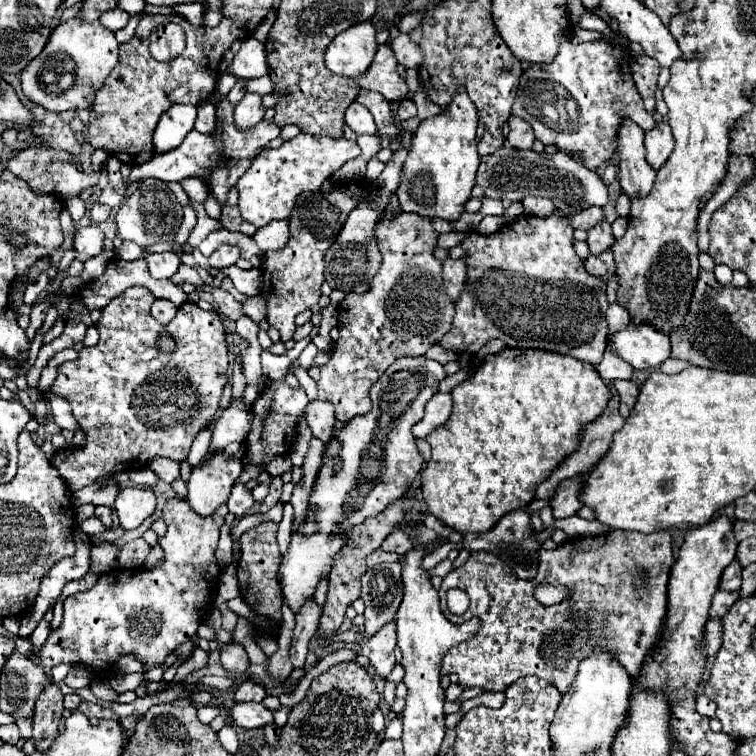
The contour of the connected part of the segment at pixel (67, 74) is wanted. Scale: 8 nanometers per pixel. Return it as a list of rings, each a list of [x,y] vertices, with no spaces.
[[[71,18],[55,26],[49,44],[21,74],[21,86],[29,100],[51,112],[91,108],[97,90],[119,62],[119,42],[115,34],[99,22],[79,22]]]

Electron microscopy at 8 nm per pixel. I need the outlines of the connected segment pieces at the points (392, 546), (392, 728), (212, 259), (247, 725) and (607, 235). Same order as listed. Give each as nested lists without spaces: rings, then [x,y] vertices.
[[[393,530],[381,544],[383,550],[389,550],[389,552],[397,552],[397,554],[407,554],[413,544],[409,540],[409,536],[403,532],[403,530]]]
[[[395,718],[389,721],[384,731],[384,740],[400,739],[403,733],[402,721]]]
[[[223,244],[209,256],[209,264],[213,268],[227,268],[233,266],[239,258],[241,258],[241,250],[237,244]]]
[[[255,702],[233,704],[231,716],[233,722],[245,730],[257,730],[273,724],[273,712],[267,710],[263,704],[255,704]]]
[[[601,220],[597,226],[587,230],[587,244],[591,254],[601,254],[603,250],[611,248],[611,242],[615,242],[611,234],[611,224],[607,220]]]

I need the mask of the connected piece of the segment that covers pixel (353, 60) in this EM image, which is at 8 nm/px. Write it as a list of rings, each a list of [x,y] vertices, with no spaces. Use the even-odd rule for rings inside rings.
[[[361,22],[339,34],[325,50],[325,66],[333,74],[357,78],[365,74],[377,52],[375,28],[371,22]]]

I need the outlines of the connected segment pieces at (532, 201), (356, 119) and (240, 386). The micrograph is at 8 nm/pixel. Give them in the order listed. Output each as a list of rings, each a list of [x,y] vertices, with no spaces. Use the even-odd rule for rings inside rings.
[[[527,196],[523,200],[523,208],[525,208],[525,214],[533,214],[533,216],[549,216],[551,212],[555,212],[555,206],[551,200],[535,198],[535,196]]]
[[[353,102],[353,104],[345,110],[345,124],[347,124],[357,136],[377,134],[377,126],[375,126],[369,110],[367,110],[365,106],[359,106],[357,102]]]
[[[237,362],[235,368],[233,368],[231,384],[233,384],[233,398],[235,400],[241,400],[243,398],[243,390],[245,390],[245,376],[241,372],[241,362]]]

